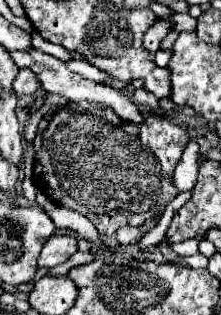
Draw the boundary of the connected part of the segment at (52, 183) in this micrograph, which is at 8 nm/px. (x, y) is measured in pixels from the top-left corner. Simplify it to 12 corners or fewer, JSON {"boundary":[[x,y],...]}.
{"boundary":[[53,114],[33,180],[99,234],[177,196],[189,136],[159,116]]}

